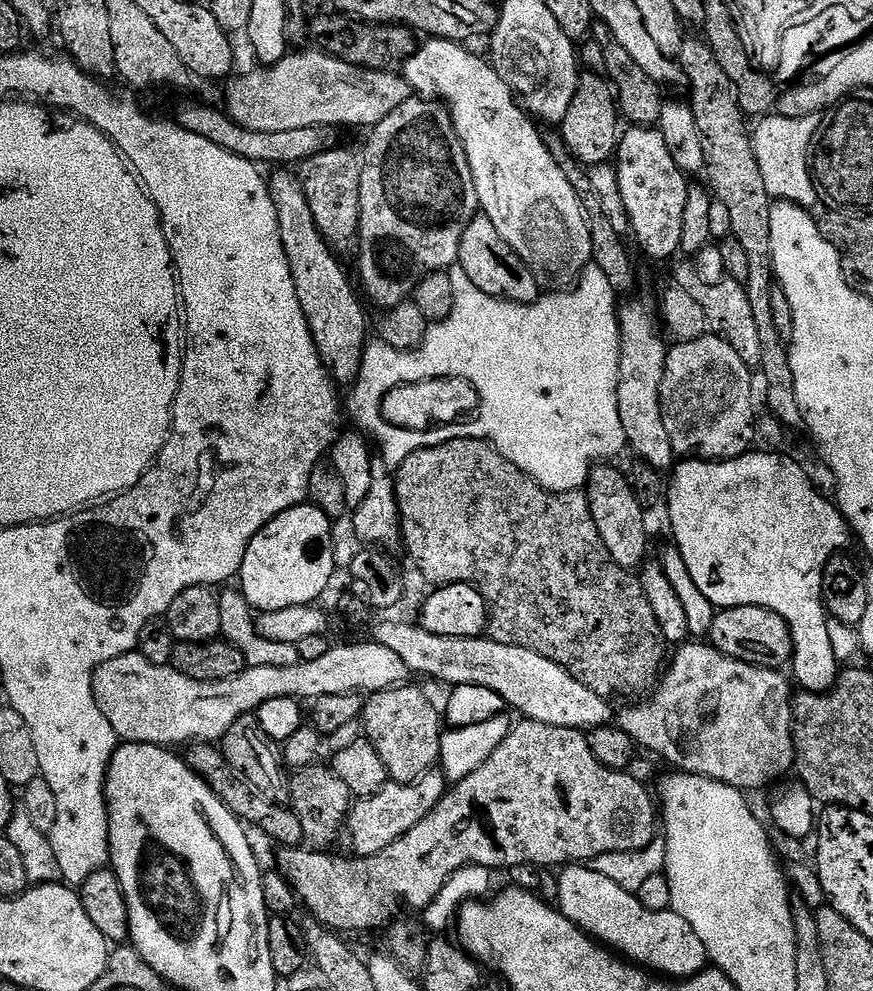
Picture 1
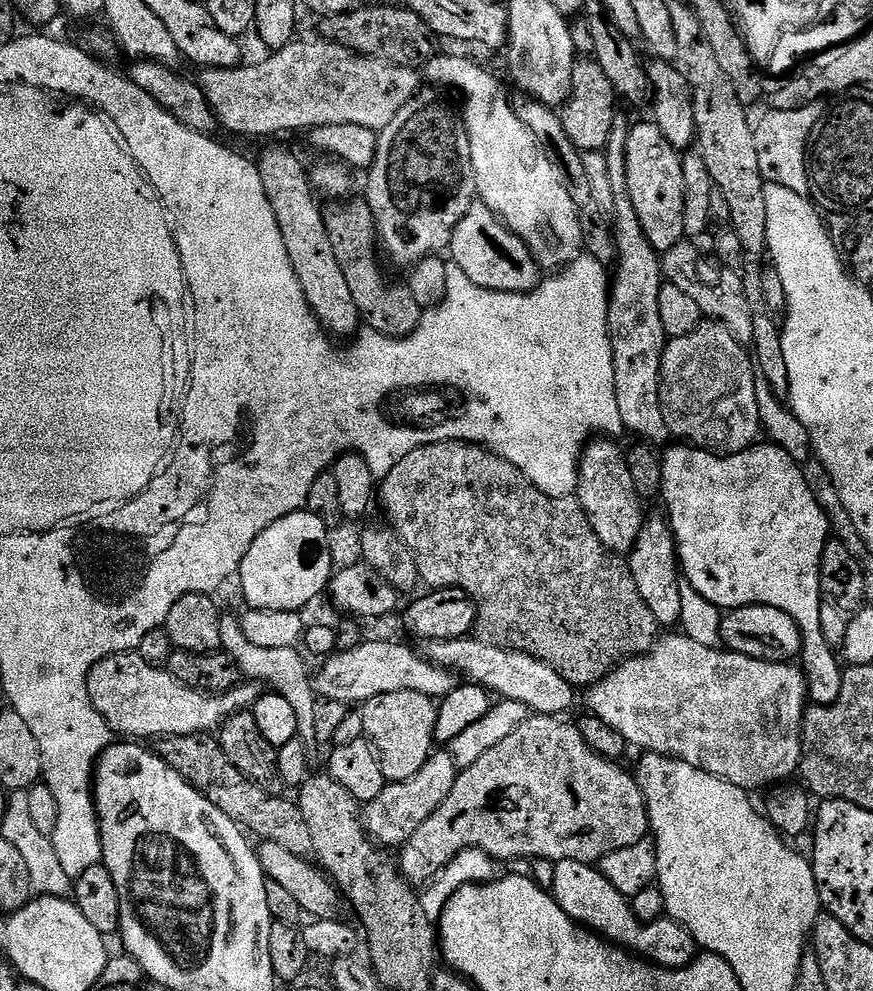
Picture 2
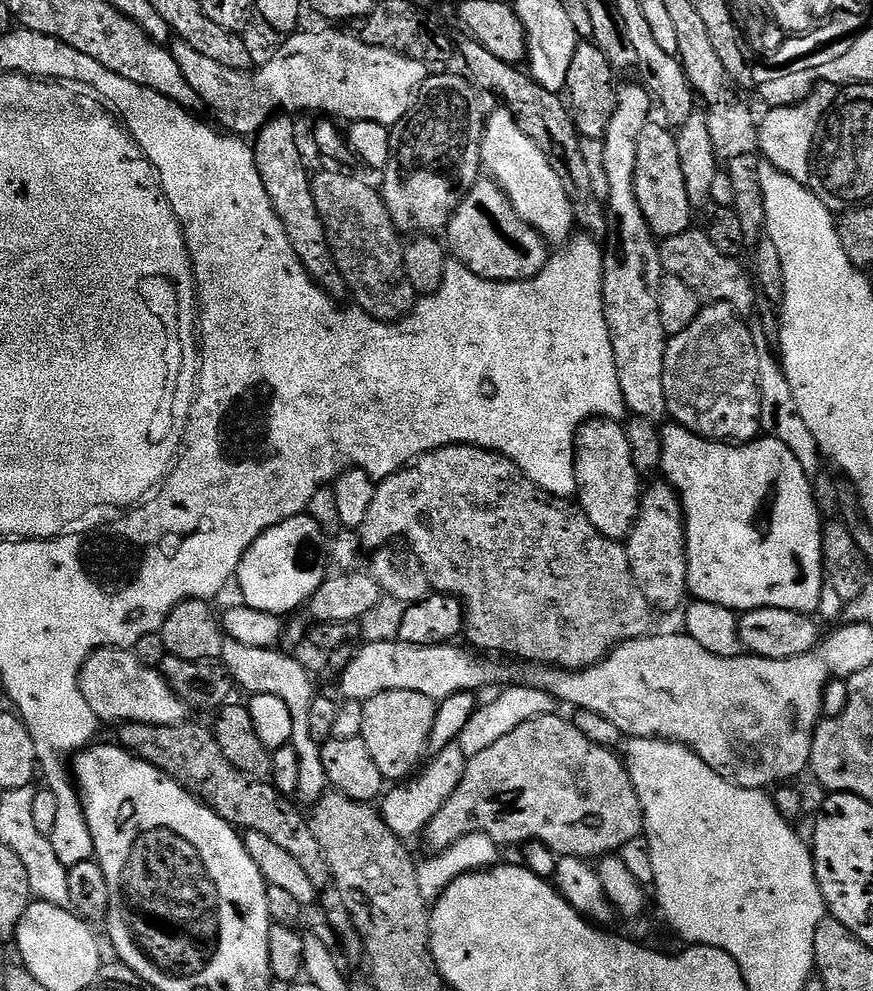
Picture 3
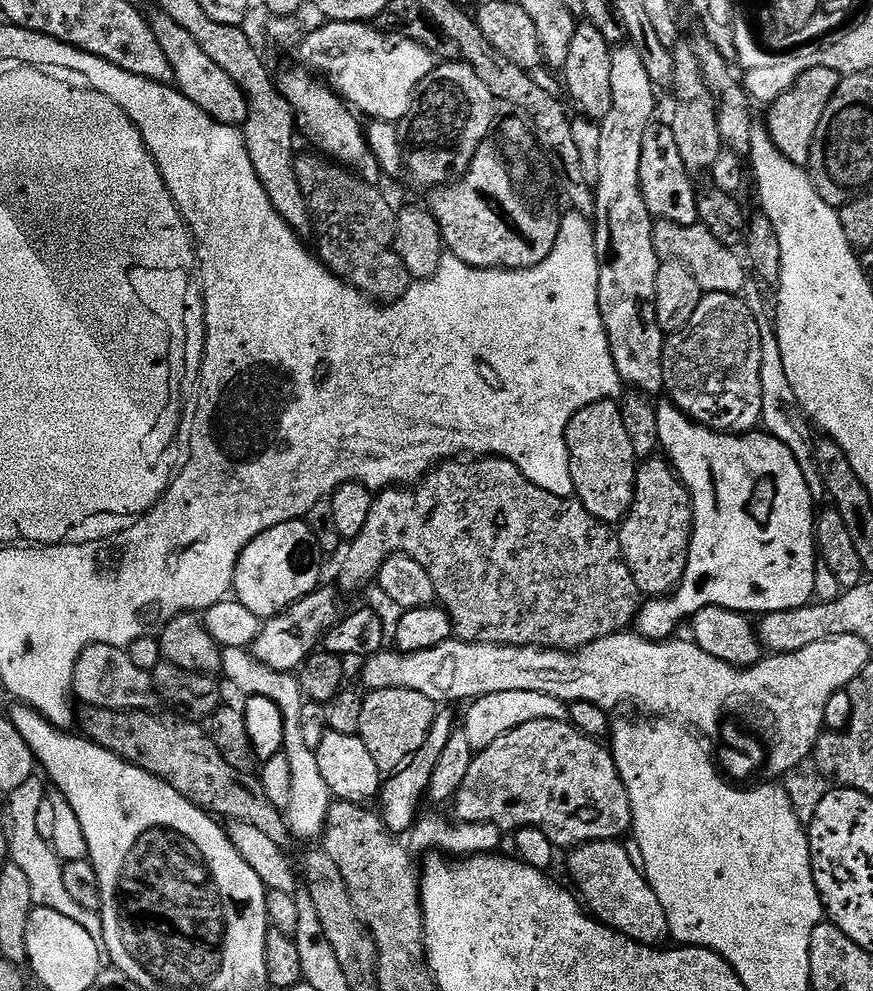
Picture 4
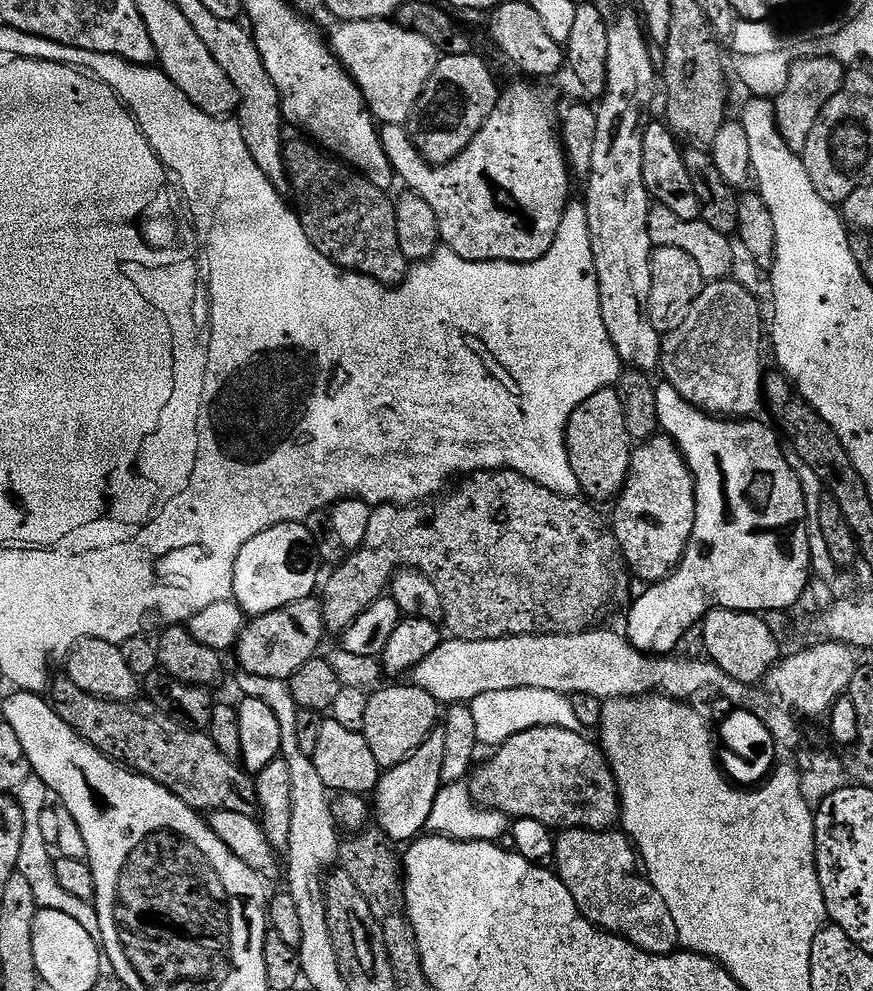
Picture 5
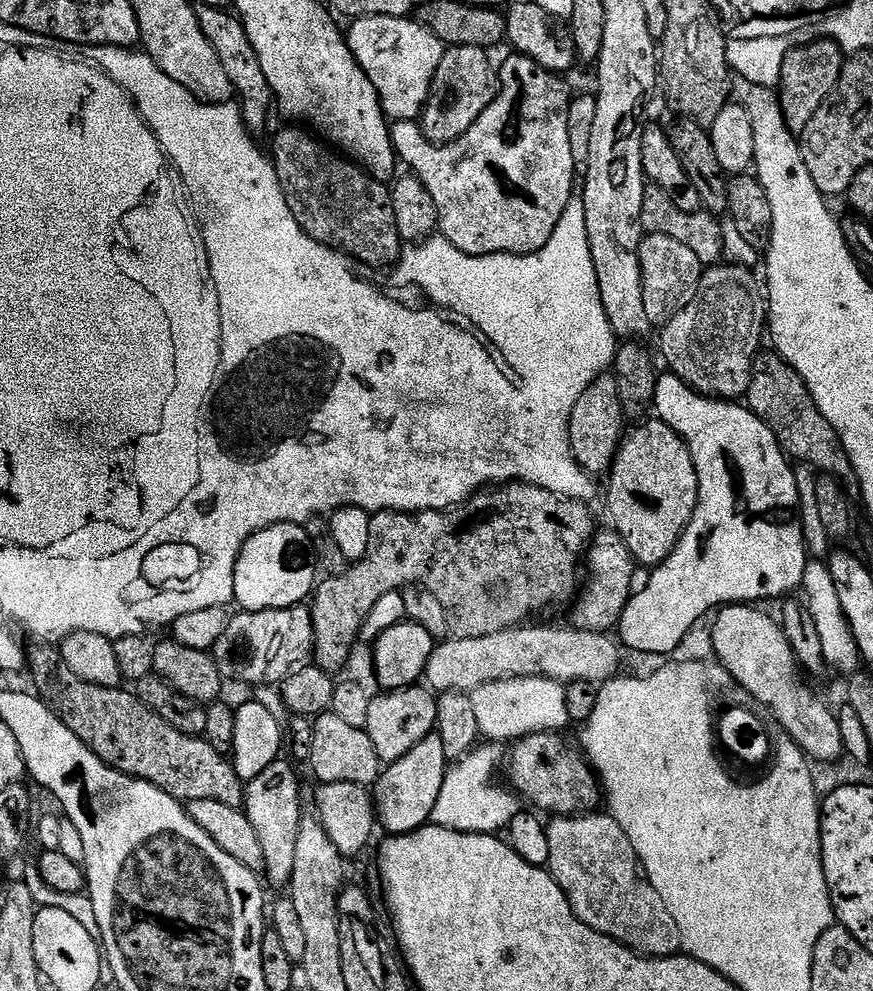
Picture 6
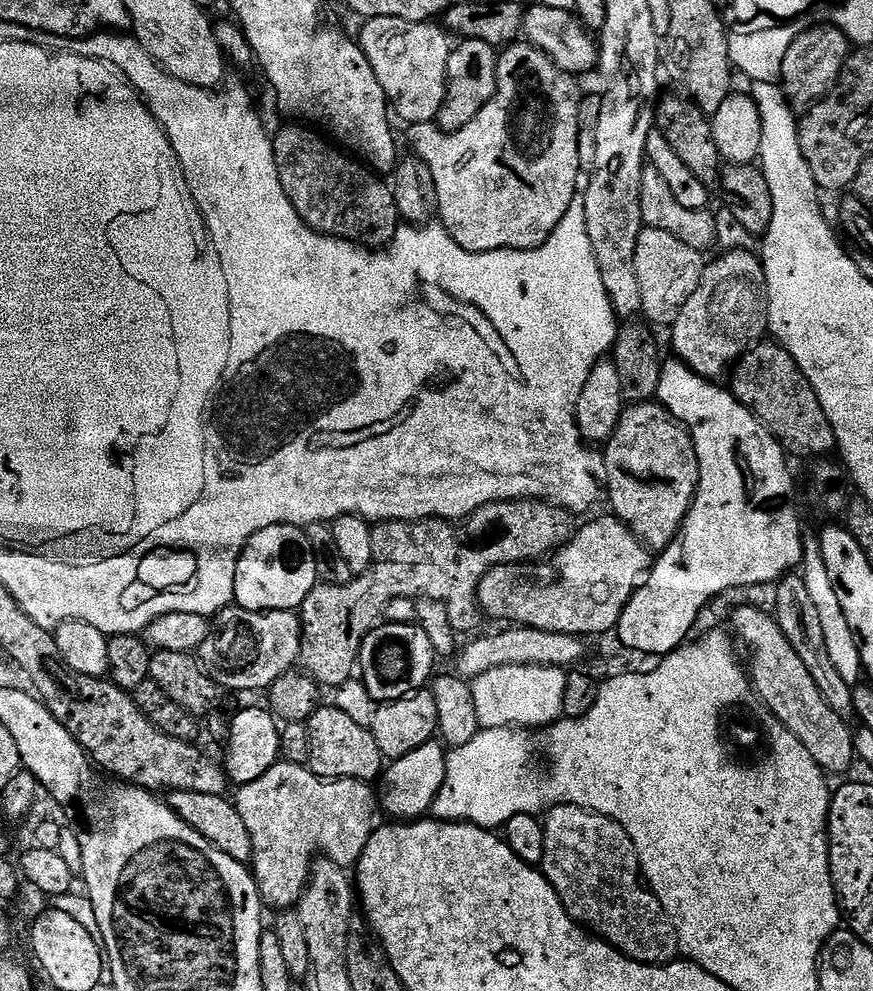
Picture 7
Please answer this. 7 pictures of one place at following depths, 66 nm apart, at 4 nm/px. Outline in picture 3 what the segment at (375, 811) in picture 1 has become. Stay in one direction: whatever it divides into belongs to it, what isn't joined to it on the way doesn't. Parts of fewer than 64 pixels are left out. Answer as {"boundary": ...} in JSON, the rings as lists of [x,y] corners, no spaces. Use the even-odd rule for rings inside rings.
{"boundary":[[[455,743],[446,746],[446,750],[435,753],[431,759],[411,777],[410,785],[412,784],[412,788],[404,788],[408,786],[393,787],[396,789],[393,792],[391,790],[385,791],[379,801],[378,811],[384,817],[386,826],[390,826],[390,830],[394,830],[396,836],[409,838],[408,836],[416,836],[419,832],[421,835],[427,829],[428,824],[434,818],[434,814],[438,814],[438,810],[442,810],[442,806],[446,806],[446,801],[452,797],[454,790],[458,790],[458,782],[462,782],[462,774],[466,774],[466,766],[470,758],[460,749],[459,743]]]}

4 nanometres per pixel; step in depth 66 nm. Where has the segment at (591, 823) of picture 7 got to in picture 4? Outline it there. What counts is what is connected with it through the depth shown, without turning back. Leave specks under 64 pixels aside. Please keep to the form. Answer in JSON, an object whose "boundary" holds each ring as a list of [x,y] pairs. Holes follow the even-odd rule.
{"boundary":[[[620,840],[581,844],[579,848],[571,849],[569,856],[572,857],[568,860],[568,868],[580,887],[579,895],[587,911],[600,923],[626,934],[626,938],[639,944],[660,946],[669,939],[666,910],[662,910],[662,902],[648,884],[643,871],[630,862],[625,845]]]}

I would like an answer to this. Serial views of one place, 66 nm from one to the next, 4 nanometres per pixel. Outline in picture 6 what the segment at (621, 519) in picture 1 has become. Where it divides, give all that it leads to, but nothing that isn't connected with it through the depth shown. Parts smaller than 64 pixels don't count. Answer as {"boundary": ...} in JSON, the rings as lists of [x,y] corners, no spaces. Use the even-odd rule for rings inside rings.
{"boundary":[[[605,374],[590,382],[590,386],[582,390],[582,398],[574,402],[574,410],[570,414],[568,423],[570,450],[583,472],[593,478],[600,478],[612,471],[612,459],[620,449],[620,441],[626,435],[624,425],[626,419],[618,394],[618,382],[615,381],[614,376]]]}

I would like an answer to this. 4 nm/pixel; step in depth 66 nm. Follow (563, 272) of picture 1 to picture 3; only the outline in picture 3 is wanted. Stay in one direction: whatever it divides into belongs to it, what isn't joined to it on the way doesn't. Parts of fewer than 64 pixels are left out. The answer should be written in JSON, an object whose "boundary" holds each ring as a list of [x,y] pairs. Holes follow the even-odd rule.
{"boundary":[[[500,106],[497,112],[484,121],[484,137],[480,151],[480,163],[483,171],[510,198],[518,218],[534,230],[538,230],[549,245],[560,246],[573,235],[576,219],[562,187],[562,177],[546,162],[546,154],[534,146],[534,142],[513,120],[508,109]]]}

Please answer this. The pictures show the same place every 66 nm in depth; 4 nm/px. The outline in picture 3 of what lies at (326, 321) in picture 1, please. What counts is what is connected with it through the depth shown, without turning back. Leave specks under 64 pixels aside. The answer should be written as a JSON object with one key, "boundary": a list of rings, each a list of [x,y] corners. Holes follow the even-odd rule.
{"boundary":[[[288,114],[273,115],[272,119],[256,133],[254,151],[258,178],[262,186],[266,186],[266,194],[270,198],[272,209],[276,211],[286,230],[286,238],[290,238],[290,246],[294,246],[294,254],[298,254],[312,281],[320,285],[329,296],[340,298],[340,295],[348,292],[348,287],[328,245],[326,226],[322,226],[318,206],[314,206],[312,176],[304,165],[304,156],[300,153],[299,142],[296,141],[296,124],[292,120],[295,119]]]}

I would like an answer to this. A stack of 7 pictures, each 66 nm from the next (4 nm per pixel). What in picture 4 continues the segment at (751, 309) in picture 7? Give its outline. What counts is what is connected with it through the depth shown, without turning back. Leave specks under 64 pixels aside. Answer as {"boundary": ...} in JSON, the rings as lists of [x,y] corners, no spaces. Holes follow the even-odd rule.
{"boundary":[[[705,292],[694,310],[694,318],[681,332],[673,332],[664,341],[662,374],[667,399],[696,424],[714,432],[743,434],[761,423],[763,398],[761,381],[762,336],[758,322],[743,295],[734,292]]]}

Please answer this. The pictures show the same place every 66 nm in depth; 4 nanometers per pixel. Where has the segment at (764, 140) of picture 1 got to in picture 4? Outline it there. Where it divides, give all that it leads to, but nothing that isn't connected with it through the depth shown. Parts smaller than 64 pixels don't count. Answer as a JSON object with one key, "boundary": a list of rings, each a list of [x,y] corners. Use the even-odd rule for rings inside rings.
{"boundary":[[[824,66],[808,69],[767,109],[766,127],[770,138],[790,162],[807,165],[814,134],[818,134],[818,122],[822,122],[822,114],[826,114],[826,106],[830,106],[830,98],[834,98],[841,79],[839,73]]]}

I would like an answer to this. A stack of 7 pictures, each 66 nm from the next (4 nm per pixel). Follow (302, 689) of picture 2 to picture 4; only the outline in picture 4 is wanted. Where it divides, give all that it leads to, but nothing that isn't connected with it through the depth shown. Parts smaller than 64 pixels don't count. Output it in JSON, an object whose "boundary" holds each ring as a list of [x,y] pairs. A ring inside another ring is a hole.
{"boundary":[[[248,648],[223,649],[220,672],[223,679],[228,679],[238,691],[244,692],[245,697],[268,698],[277,704],[285,726],[282,755],[286,762],[290,762],[290,802],[286,809],[288,831],[295,839],[297,836],[300,840],[312,840],[308,842],[319,841],[328,824],[328,811],[332,808],[334,797],[330,786],[326,786],[322,778],[316,749],[306,746],[302,738],[302,706],[306,703],[306,697],[300,689],[299,679],[291,672],[279,672],[266,666],[266,662],[258,662],[258,658]]]}

